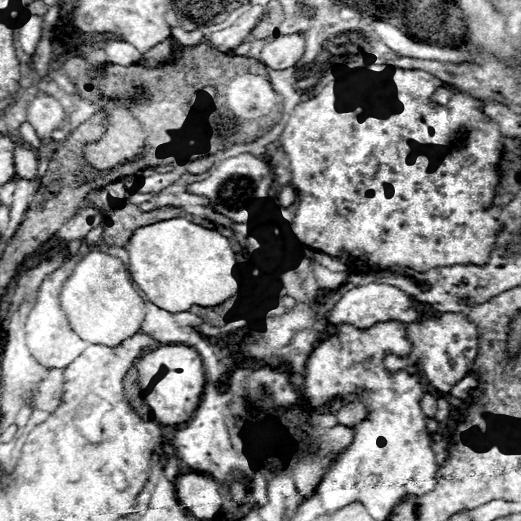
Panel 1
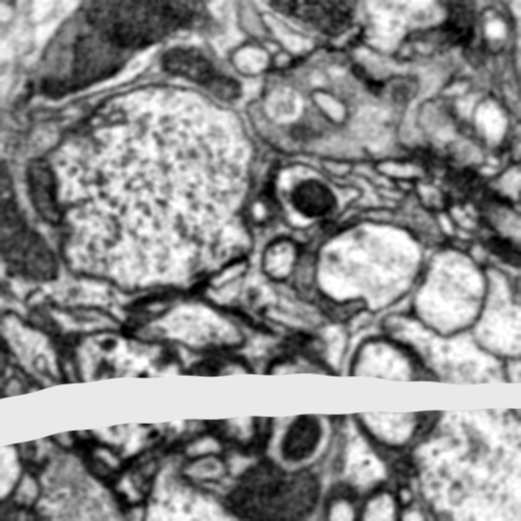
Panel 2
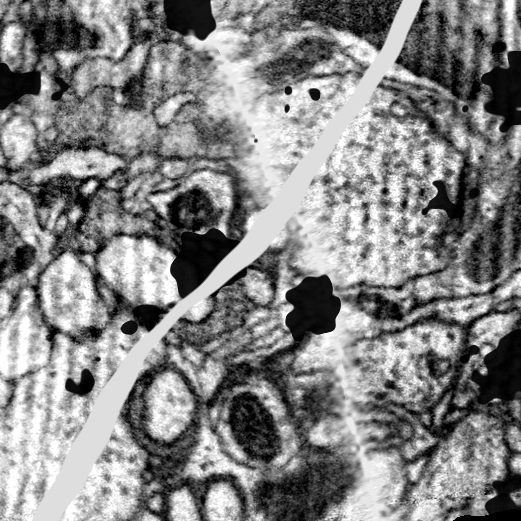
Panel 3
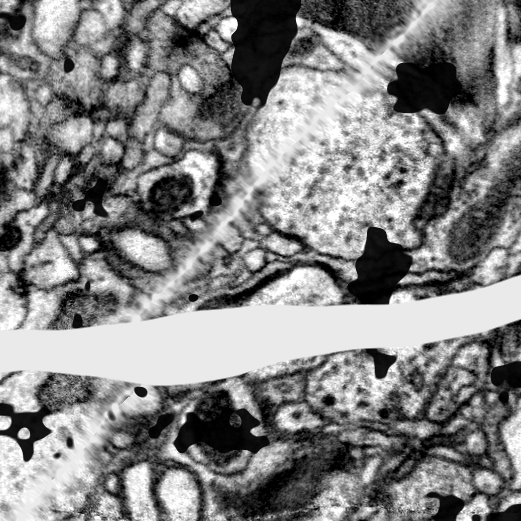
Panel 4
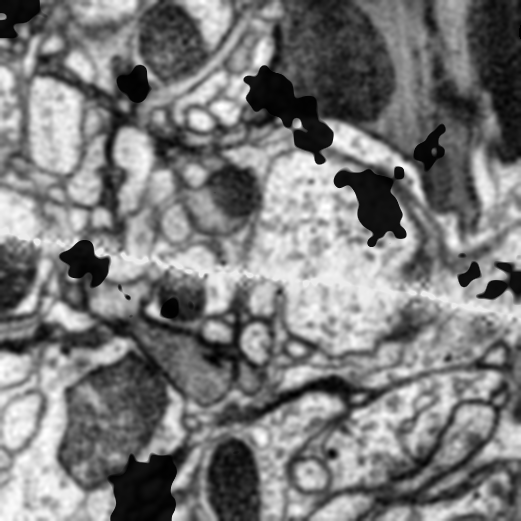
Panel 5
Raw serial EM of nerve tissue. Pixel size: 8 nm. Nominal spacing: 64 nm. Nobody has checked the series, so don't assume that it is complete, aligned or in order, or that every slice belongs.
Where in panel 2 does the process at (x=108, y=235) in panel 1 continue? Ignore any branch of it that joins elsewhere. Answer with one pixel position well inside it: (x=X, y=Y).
(x=411, y=215)

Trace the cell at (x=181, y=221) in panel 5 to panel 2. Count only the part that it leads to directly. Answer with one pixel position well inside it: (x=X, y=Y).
(x=338, y=168)

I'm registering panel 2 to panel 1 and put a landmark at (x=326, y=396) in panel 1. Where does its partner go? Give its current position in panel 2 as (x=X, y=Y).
(x=243, y=448)

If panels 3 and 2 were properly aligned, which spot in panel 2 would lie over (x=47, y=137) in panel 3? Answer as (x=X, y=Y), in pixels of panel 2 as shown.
(x=463, y=132)

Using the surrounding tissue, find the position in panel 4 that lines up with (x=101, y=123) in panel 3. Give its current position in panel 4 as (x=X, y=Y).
(x=89, y=87)

